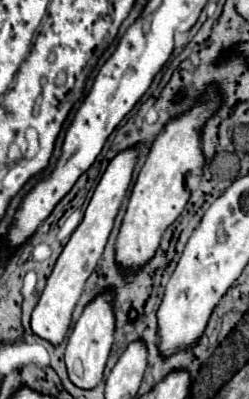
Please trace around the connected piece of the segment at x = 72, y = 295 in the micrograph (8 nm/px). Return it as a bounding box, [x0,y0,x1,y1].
[32,149,138,345]

